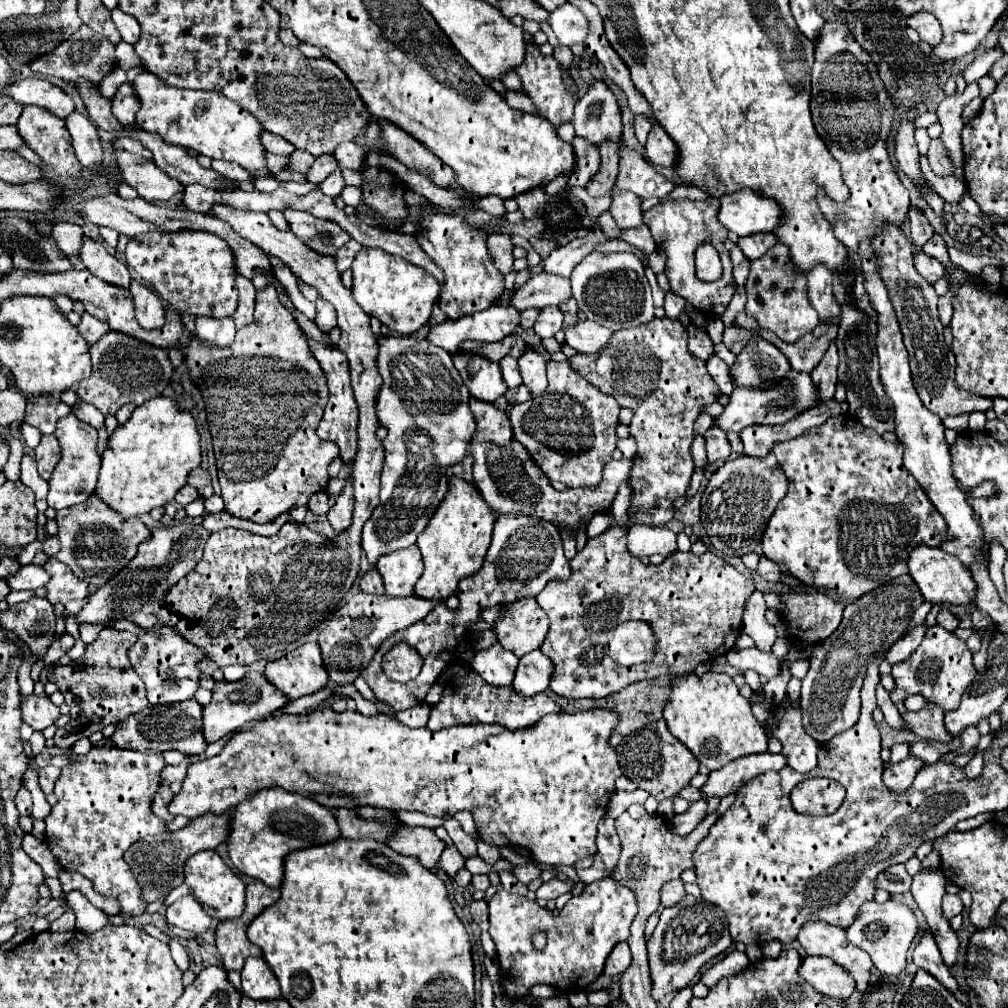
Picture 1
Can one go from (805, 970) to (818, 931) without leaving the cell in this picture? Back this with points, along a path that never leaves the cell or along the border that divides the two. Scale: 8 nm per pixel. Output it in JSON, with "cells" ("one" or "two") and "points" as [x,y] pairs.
{"cells":"two","points":[[808,956],[823,956],[834,961],[835,965],[844,969],[854,979],[856,983],[855,991]]}

